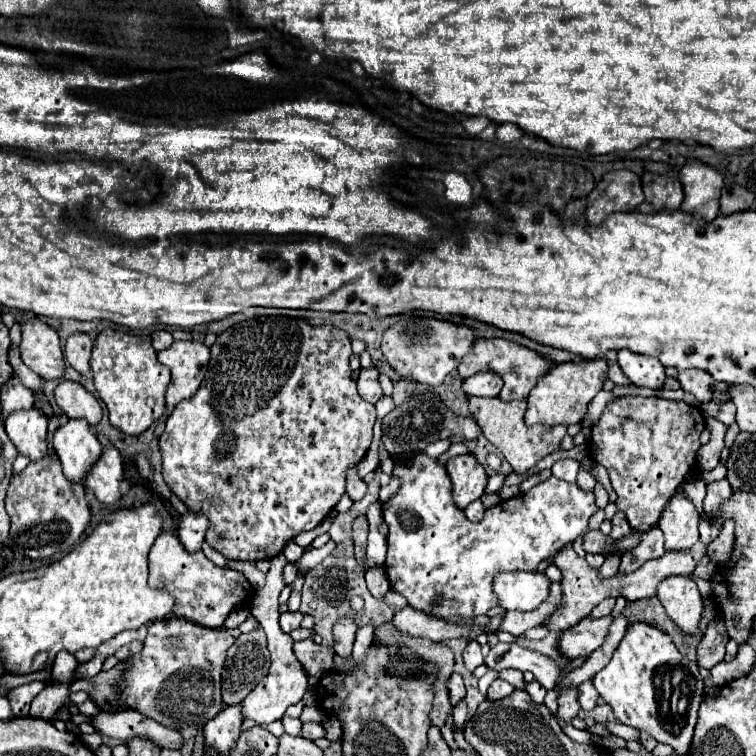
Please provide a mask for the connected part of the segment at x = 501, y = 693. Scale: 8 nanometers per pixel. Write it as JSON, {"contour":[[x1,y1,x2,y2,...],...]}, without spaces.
{"contour":[[496,679,496,681,492,681,492,685,490,685,486,697,488,697,490,701,498,701,498,699,508,697,512,691,514,691,514,687,512,687,508,681,504,681,504,679]]}

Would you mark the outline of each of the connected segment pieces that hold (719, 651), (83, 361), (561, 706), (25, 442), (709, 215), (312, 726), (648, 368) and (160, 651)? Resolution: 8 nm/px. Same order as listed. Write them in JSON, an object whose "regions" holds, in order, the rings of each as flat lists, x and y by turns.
{"regions":[[[716,615,710,623,708,629,704,631,704,637,698,645,698,665,704,669,712,669,716,663,724,659,724,647,728,641,728,633,724,629,724,617]],[[74,333,68,337,66,347,64,347,64,357,84,377,92,373,90,353,92,353,92,339,86,333]],[[576,687,574,689,568,689,564,691,560,697,558,697,558,717,564,721,564,723,570,723,580,711,580,705,576,701]],[[28,409,12,413,4,421,4,425,10,441,16,445,20,455,28,457,30,461,38,461,48,455,48,439,46,439,48,419,44,417,42,411]],[[688,161,680,171,680,181,684,187,684,201,682,211,700,215,706,223,710,223,718,215,718,199,722,191,722,175,700,163,700,161]],[[304,723,304,725,302,725,302,735,304,735,306,739,316,741,316,739,326,737,326,729,324,729,322,723]],[[624,349,624,351,618,351,618,365,636,387,662,389,664,385,664,379,666,379,664,365,656,357,638,355]],[[178,617,152,623,144,649,122,661,126,667,116,687,118,703,136,709,168,729,184,731,188,727,200,727,214,719,224,707,220,697,220,673,232,643,234,637,226,629,208,629]]]}

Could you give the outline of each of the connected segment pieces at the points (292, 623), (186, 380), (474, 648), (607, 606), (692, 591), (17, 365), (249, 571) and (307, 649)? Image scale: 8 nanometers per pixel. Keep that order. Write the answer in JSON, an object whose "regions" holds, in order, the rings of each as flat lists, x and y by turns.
{"regions":[[[286,611,286,613,280,615,280,627,282,627,282,631,290,633,290,631,294,631,294,629,300,627,302,619,304,619,304,613,300,613,300,611,290,613,290,611]],[[174,341,174,345,158,353,158,361,172,371,172,381,166,393,166,405,176,407,180,401,192,397,198,391,200,383,204,381,204,375,208,371,208,361,210,361,210,349,200,341]],[[470,641,464,649,464,663,470,671,474,671,478,665,484,663,484,657,482,657,482,647,478,641]],[[606,597,602,603,598,603,598,605,592,609,590,617,592,617,592,619,600,619,600,617,606,617,606,615,610,615,610,613,612,613,612,609,614,609,614,605,616,605,616,599,612,599,612,597]],[[668,577,658,585,658,599,664,605,668,617,688,635,696,635,704,601,698,585,690,577]],[[16,323,12,329,10,329,10,337,12,337,12,347,10,347,10,353,8,353,8,359,10,359,10,365,16,373,16,377,20,379,20,383,24,383,24,387,28,387,32,393,38,393,42,391,42,379,32,371,28,369,22,359,20,359,20,351,18,351,18,341,20,341,20,323]],[[228,561,228,567,244,573,254,589,260,589,264,585,264,575,258,571,258,567,254,563,250,563,250,561]],[[304,639,304,641,294,643,294,655,302,663,302,667,308,675,324,677,324,673,328,673,332,669,334,649,322,647,322,645,314,643,312,639]]]}

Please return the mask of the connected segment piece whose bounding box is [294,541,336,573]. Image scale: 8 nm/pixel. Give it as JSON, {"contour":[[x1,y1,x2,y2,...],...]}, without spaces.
{"contour":[[328,541,324,547,320,547,320,549,314,549,314,547,310,547,310,549,306,549,306,553,294,563,294,567,300,571,300,573,306,573,308,569,312,569,312,567,316,567,330,551,334,551,334,547,336,547,336,543,334,541]]}

